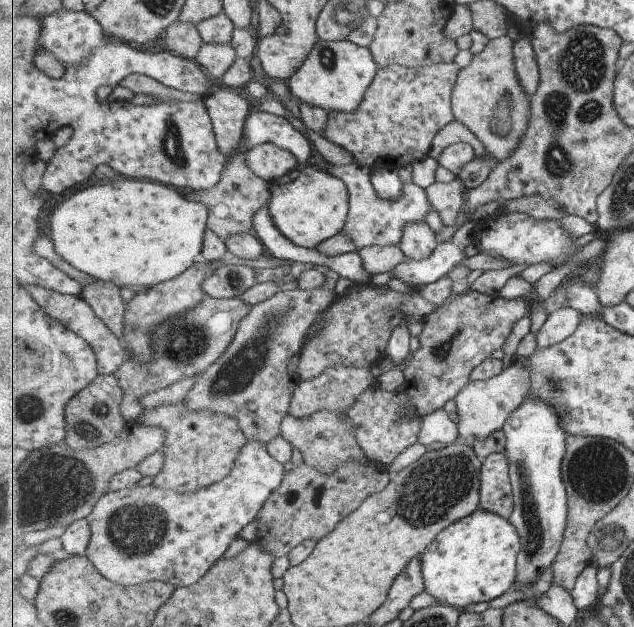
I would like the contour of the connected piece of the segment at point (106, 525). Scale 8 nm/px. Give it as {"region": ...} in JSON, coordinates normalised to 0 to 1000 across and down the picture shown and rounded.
{"region":[[[390,700],[363,758],[315,783],[281,786],[246,777],[243,770],[172,783],[137,826],[144,839],[144,863],[136,887],[161,917],[183,931],[267,928],[276,938],[308,933],[353,890],[382,847],[407,826],[429,786],[445,774],[451,756],[445,738],[424,721],[420,707]]]}

